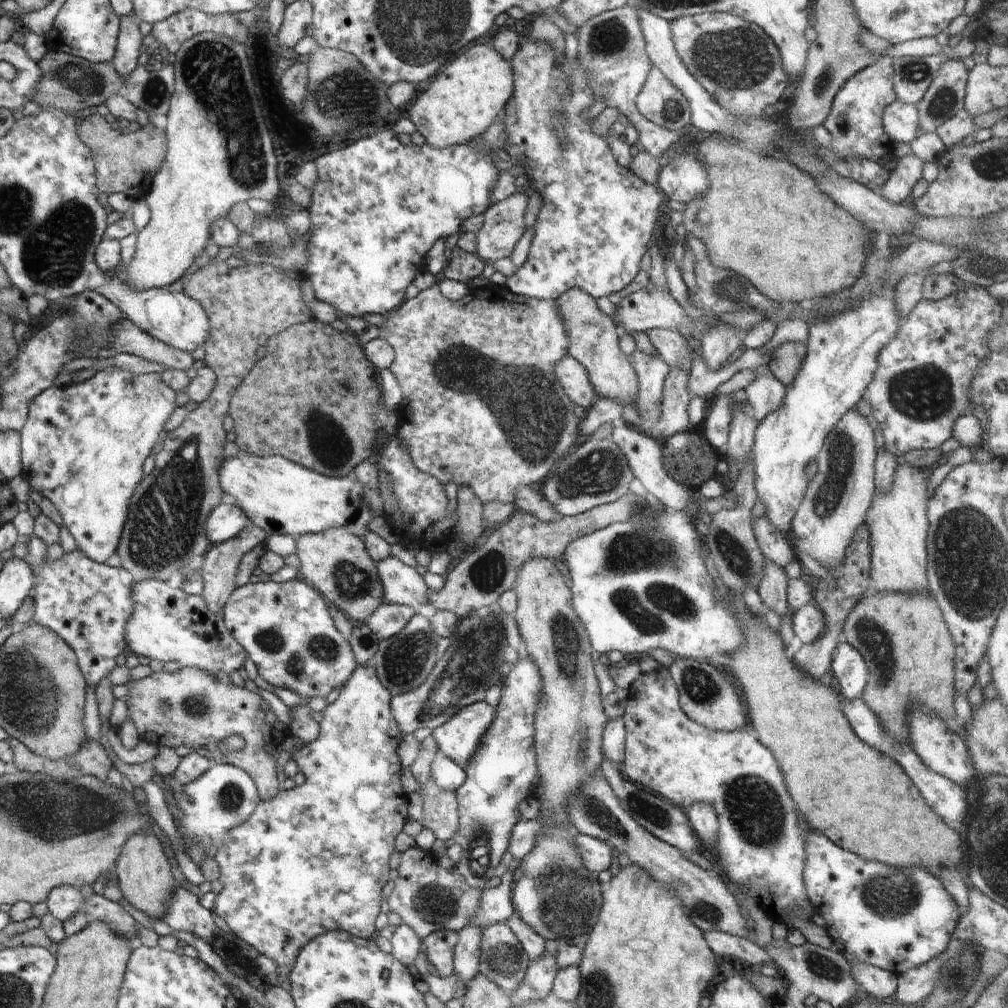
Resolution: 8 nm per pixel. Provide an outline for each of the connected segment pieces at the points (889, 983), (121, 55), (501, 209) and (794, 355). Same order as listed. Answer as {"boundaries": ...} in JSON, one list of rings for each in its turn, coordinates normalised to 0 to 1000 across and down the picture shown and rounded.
{"boundaries":[[[[842,954],[845,968],[853,980],[857,980],[867,990],[883,990],[889,984],[891,968],[857,954]]],[[[133,14],[123,16],[123,18],[120,18],[119,23],[115,56],[109,63],[117,73],[125,77],[137,65],[137,57],[142,51],[142,35],[137,28],[139,21]]],[[[519,188],[492,200],[479,210],[480,222],[472,231],[472,250],[482,258],[504,256],[521,230],[523,196]]],[[[788,338],[779,339],[765,350],[762,365],[782,385],[782,383],[786,383],[800,351],[801,343],[798,341]]]]}

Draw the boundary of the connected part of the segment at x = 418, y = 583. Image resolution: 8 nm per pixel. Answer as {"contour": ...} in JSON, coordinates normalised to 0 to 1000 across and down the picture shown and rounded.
{"contour":[[[388,551],[373,559],[373,563],[379,575],[381,597],[407,601],[413,608],[421,605],[421,601],[425,599],[424,581],[411,563]]]}

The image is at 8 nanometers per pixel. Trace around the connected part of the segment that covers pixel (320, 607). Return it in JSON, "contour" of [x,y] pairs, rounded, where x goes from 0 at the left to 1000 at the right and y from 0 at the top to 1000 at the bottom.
{"contour":[[[293,573],[282,578],[246,577],[230,586],[219,608],[226,627],[254,659],[258,678],[263,681],[284,683],[294,687],[299,692],[323,692],[329,685],[341,683],[354,661],[346,635],[331,621],[320,591],[306,578]]]}

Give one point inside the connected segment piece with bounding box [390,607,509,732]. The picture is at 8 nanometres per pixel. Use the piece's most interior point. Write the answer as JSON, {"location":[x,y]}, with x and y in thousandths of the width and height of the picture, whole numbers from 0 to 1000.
{"location":[469,657]}

